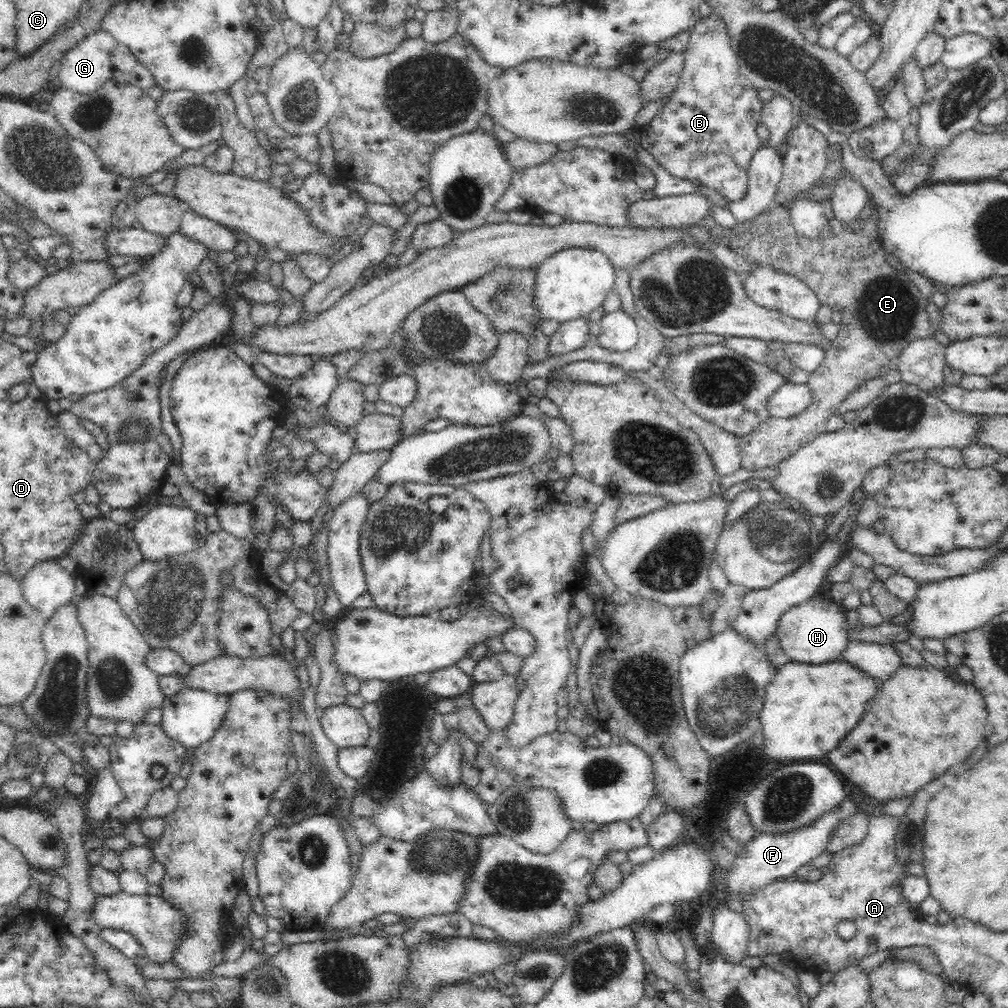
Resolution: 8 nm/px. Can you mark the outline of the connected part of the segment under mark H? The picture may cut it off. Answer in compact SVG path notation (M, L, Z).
M816 596L786 610L779 618L776 631L782 650L791 661L819 665L839 659L849 641L847 630L842 605Z

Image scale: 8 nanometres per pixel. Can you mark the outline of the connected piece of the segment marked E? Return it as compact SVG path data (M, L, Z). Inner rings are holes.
M771 205L770 208L768 208L764 213L757 215L753 220L738 223L738 227L734 227L731 233L729 229L724 229L718 225L718 223L716 223L716 221L712 219L712 216L709 214L707 214L701 221L699 221L701 226L709 226L709 230L713 230L713 232L719 232L719 234L728 234L731 236L733 239L729 240L728 247L736 254L742 256L744 260L747 260L749 263L755 262L755 264L769 264L776 270L781 270L782 272L796 276L796 278L803 280L805 284L808 285L816 295L818 295L818 299L822 305L827 305L830 309L842 313L842 323L839 325L841 331L838 332L838 336L836 336L836 339L832 341L831 346L825 350L826 356L824 358L824 362L822 362L822 366L820 366L820 368L818 368L814 374L810 374L810 378L807 381L807 385L810 387L810 389L812 389L812 402L810 402L806 410L803 410L800 414L797 414L792 418L779 419L769 416L768 420L761 422L761 426L758 426L757 430L750 432L750 434L746 435L745 437L740 437L739 449L740 454L742 455L741 468L755 471L759 468L778 466L781 461L783 461L785 458L788 458L793 452L796 452L796 450L800 449L806 444L810 444L814 438L817 438L820 436L820 434L827 432L826 426L828 419L832 417L833 414L838 413L838 409L840 408L842 401L850 394L850 392L856 390L857 386L860 386L863 382L869 381L872 378L883 377L884 374L888 374L888 372L892 372L892 370L897 370L900 356L903 354L903 350L905 349L906 345L909 345L909 343L913 342L915 339L932 336L931 323L929 322L930 318L928 313L925 311L926 298L920 292L918 287L916 287L916 285L914 285L914 283L908 279L908 276L906 276L904 273L894 270L892 267L890 267L890 264L886 262L884 253L882 253L882 244L878 236L878 221L879 216L876 208L874 208L874 212L871 214L871 218L861 223L858 221L858 219L856 219L854 222L842 222L833 217L826 223L826 226L822 229L822 232L819 234L819 236L813 239L796 234L796 231L790 222L789 210L784 209L784 207L780 207L780 205Z

